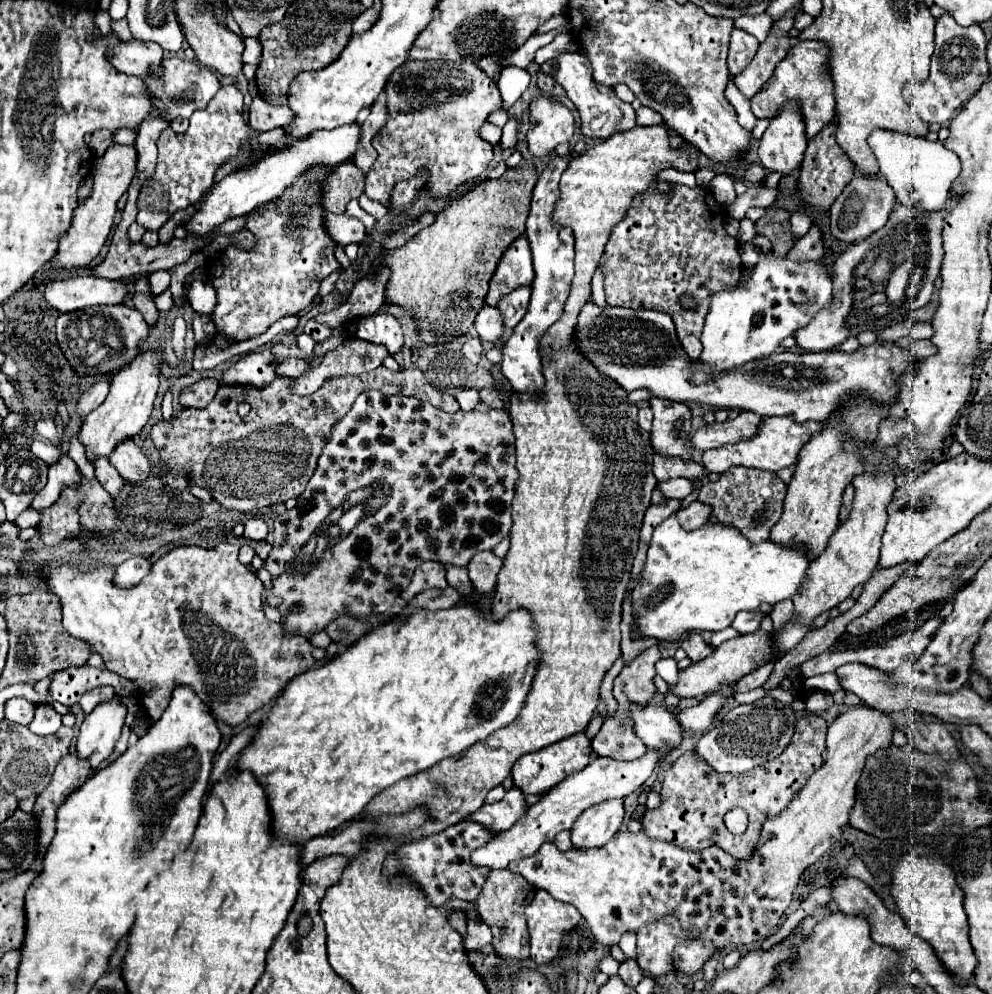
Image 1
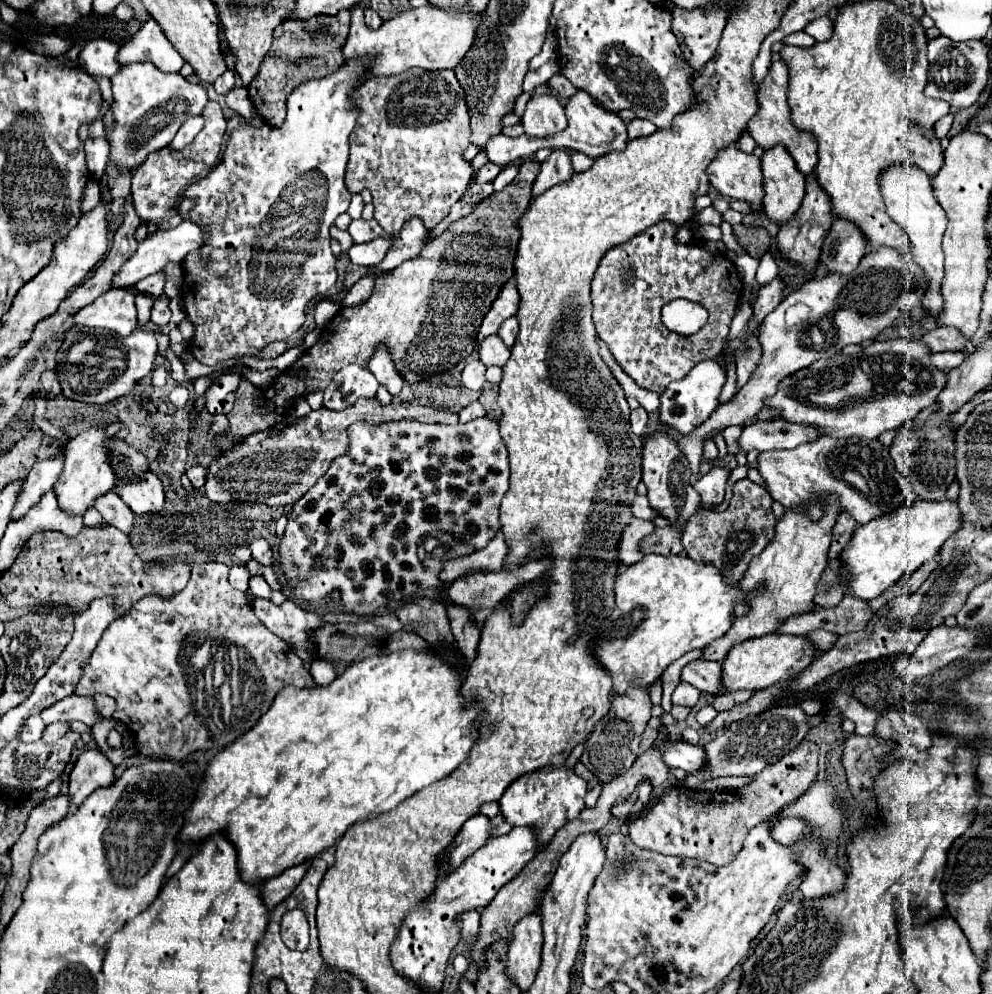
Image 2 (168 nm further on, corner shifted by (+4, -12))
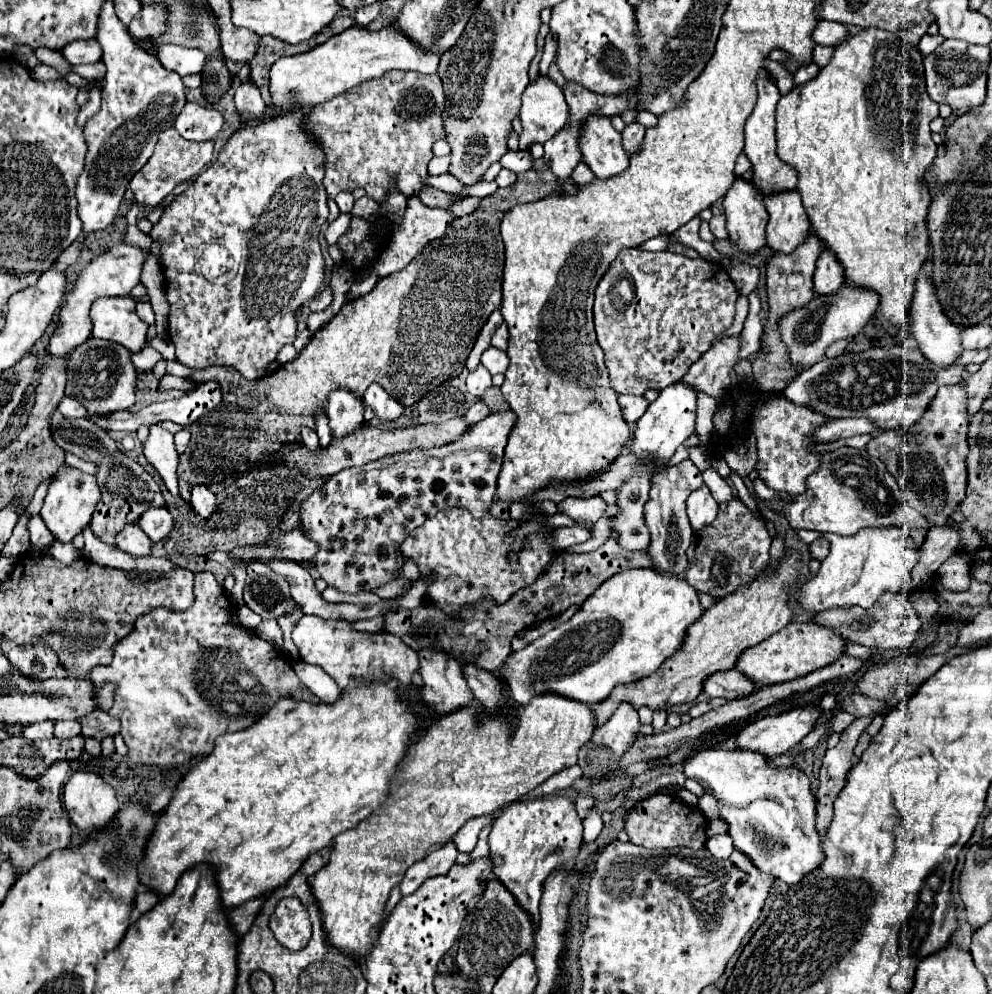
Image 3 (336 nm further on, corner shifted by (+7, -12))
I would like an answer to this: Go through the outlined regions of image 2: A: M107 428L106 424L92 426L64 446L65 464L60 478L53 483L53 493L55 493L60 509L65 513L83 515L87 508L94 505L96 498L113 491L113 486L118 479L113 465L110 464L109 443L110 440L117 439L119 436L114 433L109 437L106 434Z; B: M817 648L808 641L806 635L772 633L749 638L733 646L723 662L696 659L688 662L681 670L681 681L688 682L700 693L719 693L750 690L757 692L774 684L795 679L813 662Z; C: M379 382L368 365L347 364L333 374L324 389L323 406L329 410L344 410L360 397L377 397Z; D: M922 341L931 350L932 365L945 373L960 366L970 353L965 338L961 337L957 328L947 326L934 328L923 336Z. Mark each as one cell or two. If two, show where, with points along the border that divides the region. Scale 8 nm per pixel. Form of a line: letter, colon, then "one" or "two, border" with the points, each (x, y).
A: one
B: two, border (722, 663), (720, 668), (721, 692)
C: one
D: two, border (967, 349), (949, 350), (931, 352)

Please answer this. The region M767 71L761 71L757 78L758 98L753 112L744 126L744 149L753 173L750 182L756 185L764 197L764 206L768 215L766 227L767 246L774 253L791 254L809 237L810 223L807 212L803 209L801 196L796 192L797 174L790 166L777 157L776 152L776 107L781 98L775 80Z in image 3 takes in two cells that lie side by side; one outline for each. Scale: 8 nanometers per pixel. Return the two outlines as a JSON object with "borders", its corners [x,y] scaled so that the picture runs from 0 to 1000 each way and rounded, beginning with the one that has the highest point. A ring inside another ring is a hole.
{"borders":[[[[767,71],[763,78],[764,99],[759,113],[750,127],[750,150],[754,163],[757,165],[759,174],[756,183],[762,186],[763,191],[767,192],[768,198],[778,197],[786,193],[797,193],[803,187],[803,175],[796,167],[783,158],[782,153],[782,108],[787,99],[786,92],[783,90],[781,80],[777,79],[773,71]]],[[[802,191],[770,198],[774,216],[773,247],[780,255],[797,256],[816,238],[817,224]]]]}

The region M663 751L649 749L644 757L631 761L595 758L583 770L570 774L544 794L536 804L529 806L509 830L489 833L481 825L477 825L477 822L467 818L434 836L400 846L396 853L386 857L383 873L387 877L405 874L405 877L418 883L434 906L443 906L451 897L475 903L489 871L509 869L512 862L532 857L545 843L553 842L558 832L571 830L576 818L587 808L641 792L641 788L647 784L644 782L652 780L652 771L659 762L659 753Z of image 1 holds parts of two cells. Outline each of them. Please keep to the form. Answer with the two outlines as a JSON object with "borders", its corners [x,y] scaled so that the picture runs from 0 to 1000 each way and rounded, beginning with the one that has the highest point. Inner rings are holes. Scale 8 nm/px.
{"borders":[[[[654,754],[647,763],[636,766],[621,766],[618,763],[603,762],[596,765],[588,775],[575,779],[569,786],[555,793],[540,809],[533,811],[529,819],[517,828],[513,835],[501,838],[500,842],[476,856],[476,871],[492,876],[513,874],[518,866],[536,862],[549,848],[557,847],[563,837],[576,835],[581,823],[605,807],[619,803],[629,804],[633,799],[646,797],[646,793],[657,785],[657,776],[664,767],[668,754]]],[[[471,823],[438,841],[403,851],[399,858],[389,862],[386,878],[390,882],[397,882],[402,878],[408,879],[408,882],[421,888],[431,906],[438,911],[447,911],[455,902],[479,908],[493,876],[476,871],[474,861],[476,856],[488,851],[500,840],[501,838],[493,838],[485,830],[481,830],[481,827]]]]}

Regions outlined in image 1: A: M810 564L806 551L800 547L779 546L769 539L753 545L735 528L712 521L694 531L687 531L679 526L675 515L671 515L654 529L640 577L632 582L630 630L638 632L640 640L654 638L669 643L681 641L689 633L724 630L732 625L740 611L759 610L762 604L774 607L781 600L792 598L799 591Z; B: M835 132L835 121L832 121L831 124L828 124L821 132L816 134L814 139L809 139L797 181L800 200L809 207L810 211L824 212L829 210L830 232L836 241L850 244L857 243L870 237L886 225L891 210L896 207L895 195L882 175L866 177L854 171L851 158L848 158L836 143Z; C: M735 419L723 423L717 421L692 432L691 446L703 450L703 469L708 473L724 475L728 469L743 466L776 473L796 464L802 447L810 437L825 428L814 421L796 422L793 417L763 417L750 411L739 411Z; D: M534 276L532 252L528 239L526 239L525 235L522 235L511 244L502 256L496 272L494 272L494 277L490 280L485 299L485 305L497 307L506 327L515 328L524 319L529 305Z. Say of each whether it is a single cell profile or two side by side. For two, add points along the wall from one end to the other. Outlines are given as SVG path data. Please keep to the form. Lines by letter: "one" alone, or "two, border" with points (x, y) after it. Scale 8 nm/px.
A: one
B: two, border (856, 172), (835, 198), (829, 209)
C: two, border (765, 417), (759, 424), (758, 431), (754, 436), (733, 444), (719, 445), (704, 451)
D: two, border (530, 287), (521, 286), (513, 289), (499, 300), (497, 307)

